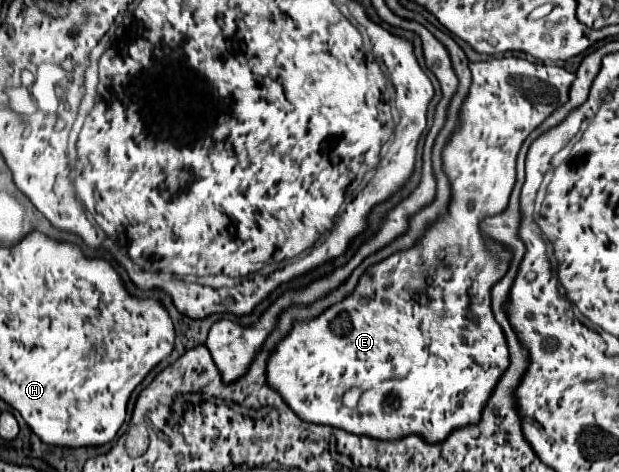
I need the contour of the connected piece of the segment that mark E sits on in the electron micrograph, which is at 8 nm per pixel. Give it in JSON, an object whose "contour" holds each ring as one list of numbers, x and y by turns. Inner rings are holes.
{"contour":[[517,56,473,62,469,70,471,88,459,110,459,126,441,152,443,172,451,184,447,214,439,216,439,220,427,228,423,240,411,250,395,252,383,262,369,266,355,290,341,302,329,306,313,320,295,322,291,332,277,342,267,360,267,384,281,394,283,402,303,422,333,426,375,440,401,440,417,434,429,444,437,444,447,440,457,428,479,424,489,396,509,368,509,346,491,312,491,288,507,272,513,252,497,240,487,238,479,224,487,216,501,214,507,208,515,186,515,158,521,144,545,118,569,100,575,74,555,64,529,62],[435,262,441,262,439,268,431,274,423,274,423,270],[419,286,429,290,429,300,427,296,415,298,409,292,409,288],[353,386,361,386,365,392,357,408,345,408,341,398,345,390]]}

